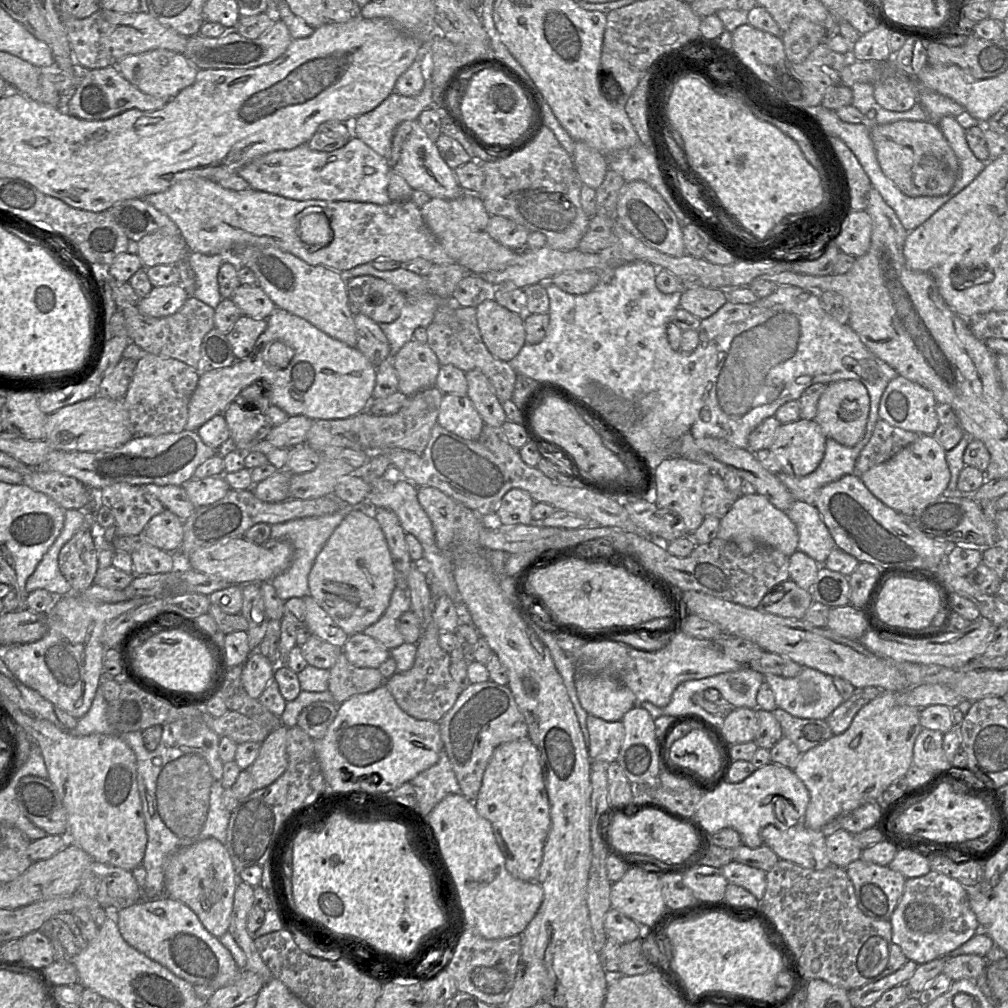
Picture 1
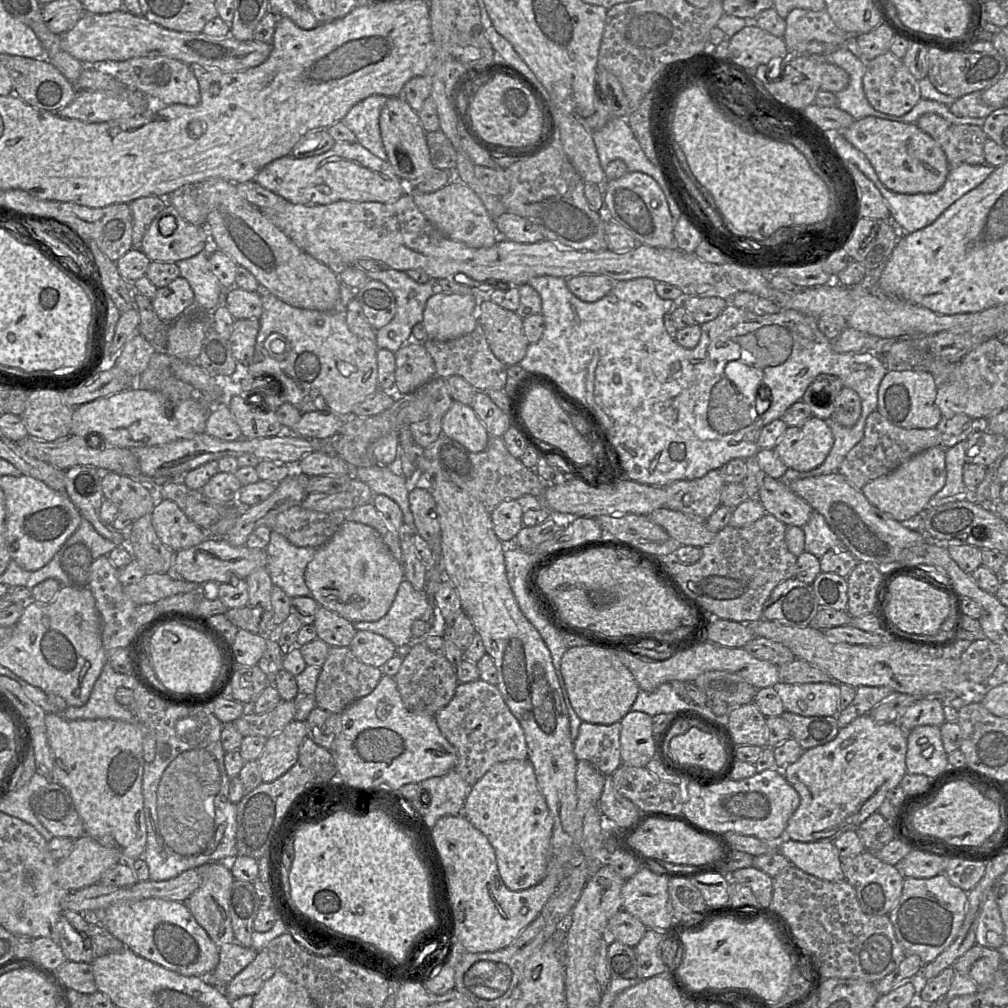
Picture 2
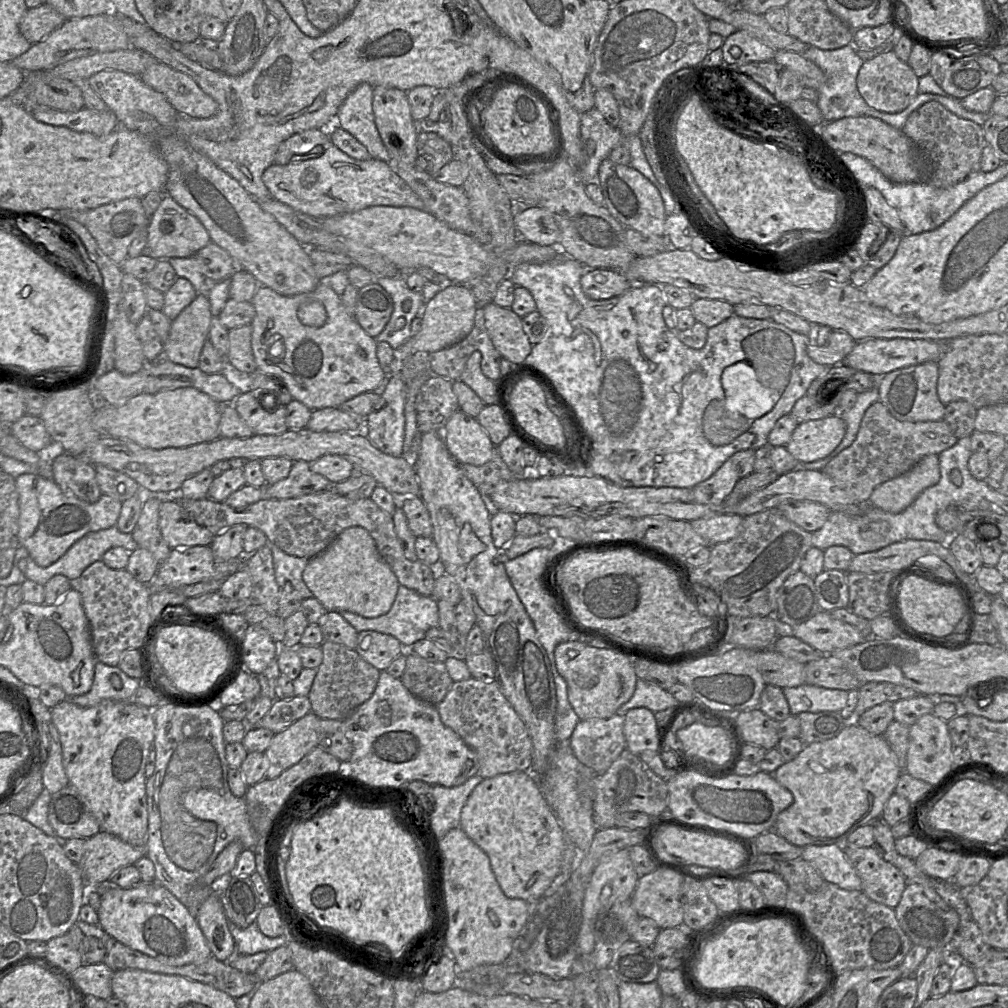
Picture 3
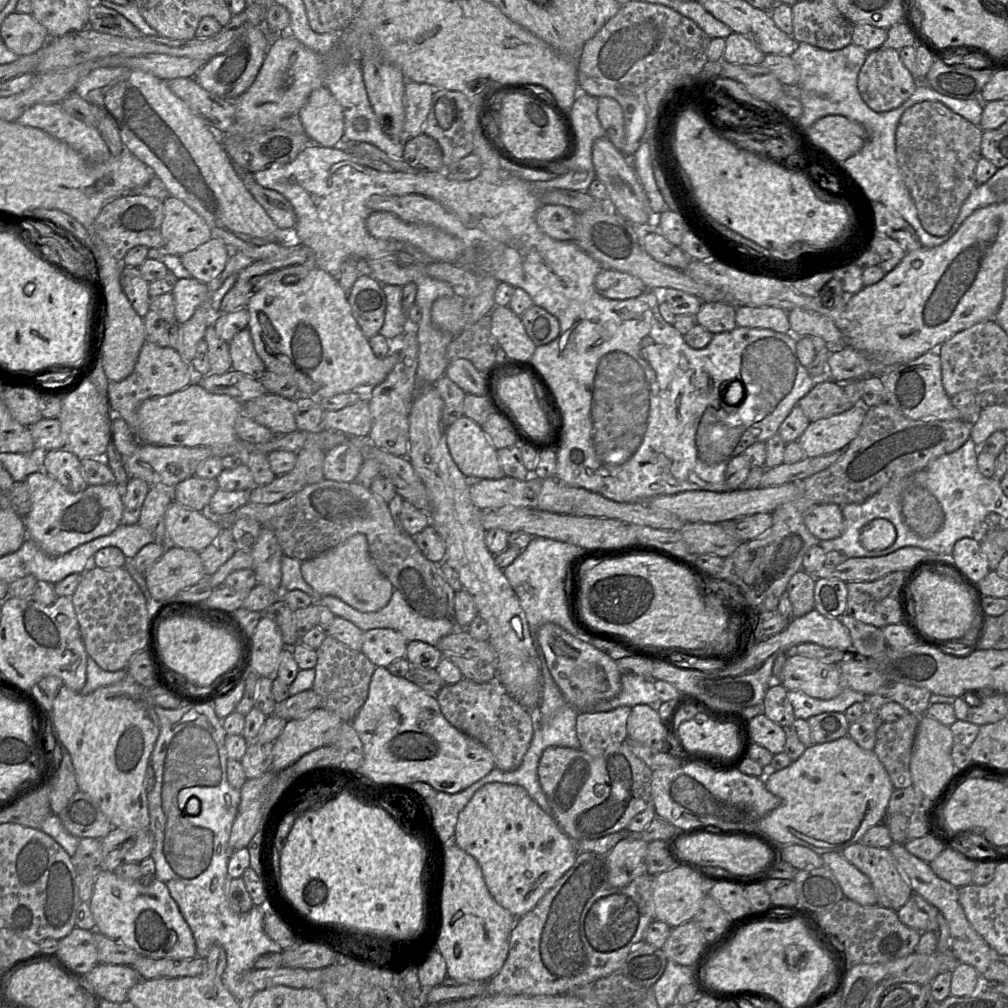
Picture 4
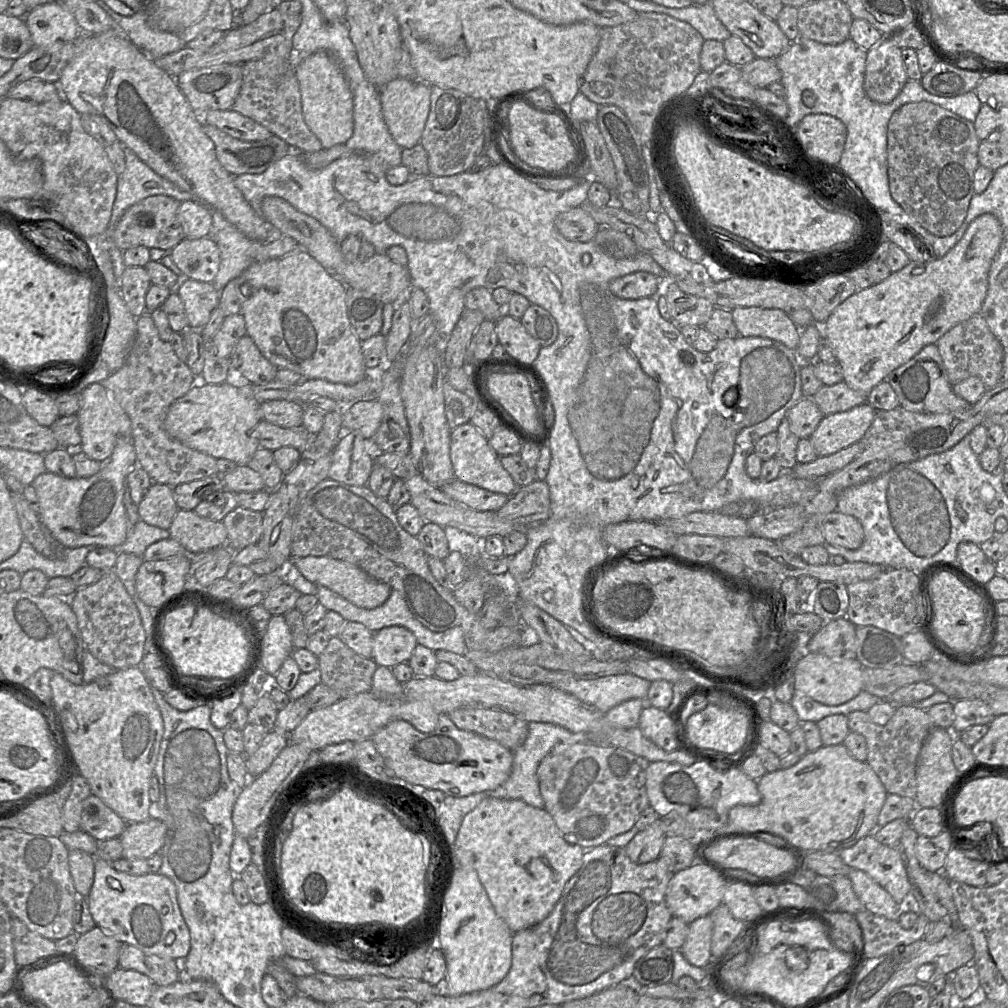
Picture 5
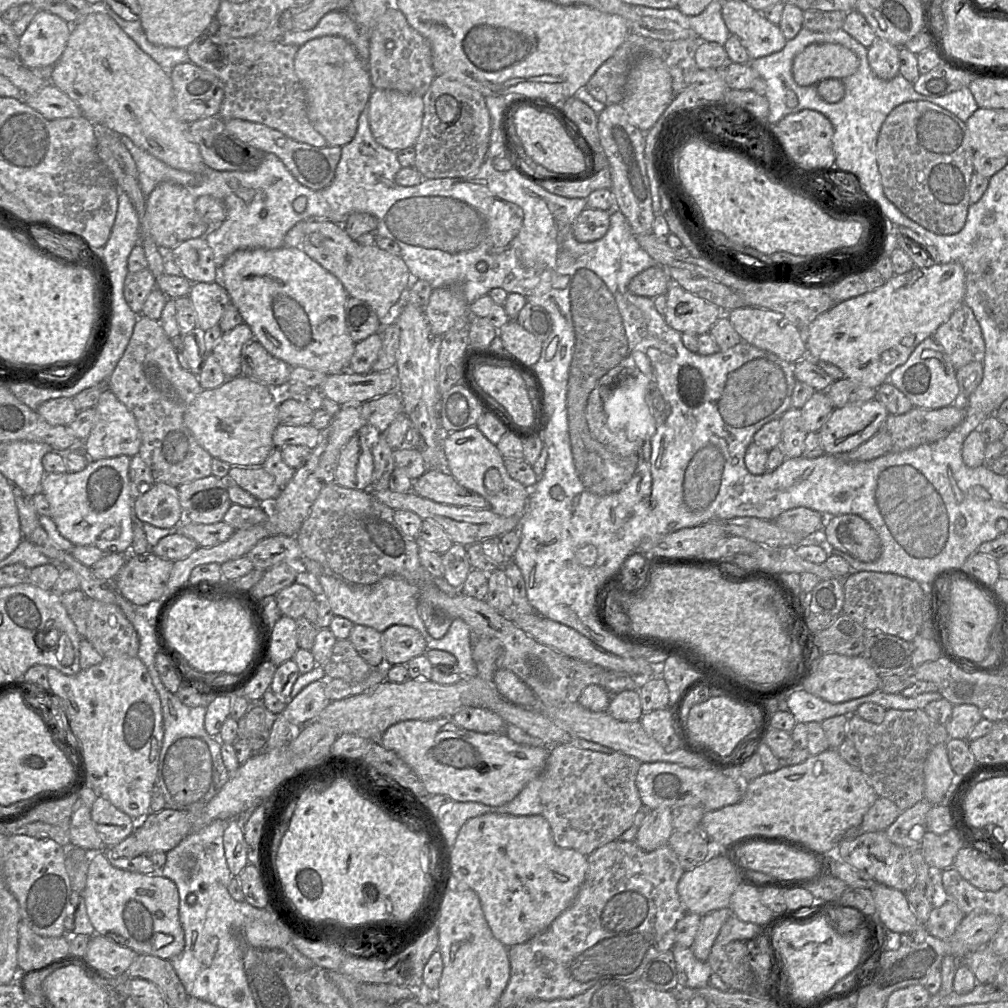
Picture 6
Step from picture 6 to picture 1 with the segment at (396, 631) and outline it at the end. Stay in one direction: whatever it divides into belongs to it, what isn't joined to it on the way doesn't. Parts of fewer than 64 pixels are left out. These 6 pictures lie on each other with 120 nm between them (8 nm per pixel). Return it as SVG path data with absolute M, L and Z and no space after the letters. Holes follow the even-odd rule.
M364 632L350 636L343 652L351 664L365 668L379 668L391 656L389 649Z

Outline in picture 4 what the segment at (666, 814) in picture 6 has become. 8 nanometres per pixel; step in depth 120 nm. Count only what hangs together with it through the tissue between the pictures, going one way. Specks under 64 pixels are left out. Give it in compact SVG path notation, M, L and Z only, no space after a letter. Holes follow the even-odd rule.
M623 839L605 855L608 882L611 886L627 886L635 878L647 873L648 843L640 839Z

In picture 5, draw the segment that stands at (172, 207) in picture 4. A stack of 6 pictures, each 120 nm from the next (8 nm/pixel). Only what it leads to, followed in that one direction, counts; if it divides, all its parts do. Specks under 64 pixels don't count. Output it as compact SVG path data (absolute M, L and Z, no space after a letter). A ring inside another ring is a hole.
M182 201L178 217L185 239L200 239L209 236L212 224L212 210L198 201Z

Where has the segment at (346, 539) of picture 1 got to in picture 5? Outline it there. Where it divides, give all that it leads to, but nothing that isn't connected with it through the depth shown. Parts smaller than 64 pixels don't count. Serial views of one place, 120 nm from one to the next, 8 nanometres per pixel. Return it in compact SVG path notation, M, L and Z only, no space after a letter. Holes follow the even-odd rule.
M306 556L292 560L308 581L330 589L360 608L374 609L381 606L389 598L392 591L390 586L372 578L359 567L349 562L326 556Z

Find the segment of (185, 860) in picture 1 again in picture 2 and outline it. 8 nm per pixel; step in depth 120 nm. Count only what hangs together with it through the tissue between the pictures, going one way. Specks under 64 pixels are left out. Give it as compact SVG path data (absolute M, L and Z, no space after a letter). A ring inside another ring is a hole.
M211 862L196 867L202 872L202 883L185 901L197 923L207 932L214 944L220 948L235 941L229 913L229 896L234 877L228 862Z

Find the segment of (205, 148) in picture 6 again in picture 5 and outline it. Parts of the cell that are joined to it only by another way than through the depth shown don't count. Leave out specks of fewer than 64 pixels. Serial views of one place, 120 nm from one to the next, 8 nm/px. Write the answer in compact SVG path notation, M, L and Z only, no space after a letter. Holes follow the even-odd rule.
M203 123L215 146L217 160L232 176L261 174L281 158L297 152L276 135L261 141L242 141L215 126Z

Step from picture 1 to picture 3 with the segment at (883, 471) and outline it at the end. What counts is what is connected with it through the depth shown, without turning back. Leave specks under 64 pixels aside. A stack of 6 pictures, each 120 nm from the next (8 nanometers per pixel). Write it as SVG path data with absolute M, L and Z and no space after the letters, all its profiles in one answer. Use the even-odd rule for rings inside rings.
M926 455L907 472L878 485L870 496L869 504L890 513L900 513L923 490L936 485L939 480L939 455Z

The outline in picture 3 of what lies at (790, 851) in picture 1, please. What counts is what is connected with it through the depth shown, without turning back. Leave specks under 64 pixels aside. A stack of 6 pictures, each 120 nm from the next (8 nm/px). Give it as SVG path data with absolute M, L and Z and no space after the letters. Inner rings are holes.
M807 845L802 848L801 857L813 864L825 881L842 889L861 890L861 879L846 857L842 845Z

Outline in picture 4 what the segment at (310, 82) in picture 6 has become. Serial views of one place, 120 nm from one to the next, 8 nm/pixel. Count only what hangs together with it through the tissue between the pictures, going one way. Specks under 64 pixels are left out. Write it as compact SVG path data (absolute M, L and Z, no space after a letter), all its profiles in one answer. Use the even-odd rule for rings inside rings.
M325 85L311 92L299 116L313 144L331 148L343 142L343 110Z

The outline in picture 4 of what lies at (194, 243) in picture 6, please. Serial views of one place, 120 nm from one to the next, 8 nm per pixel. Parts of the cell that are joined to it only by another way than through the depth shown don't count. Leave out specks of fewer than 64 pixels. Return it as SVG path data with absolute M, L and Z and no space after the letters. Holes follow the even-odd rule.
M211 238L194 250L181 255L180 259L192 278L208 284L222 273L231 252L221 240Z

